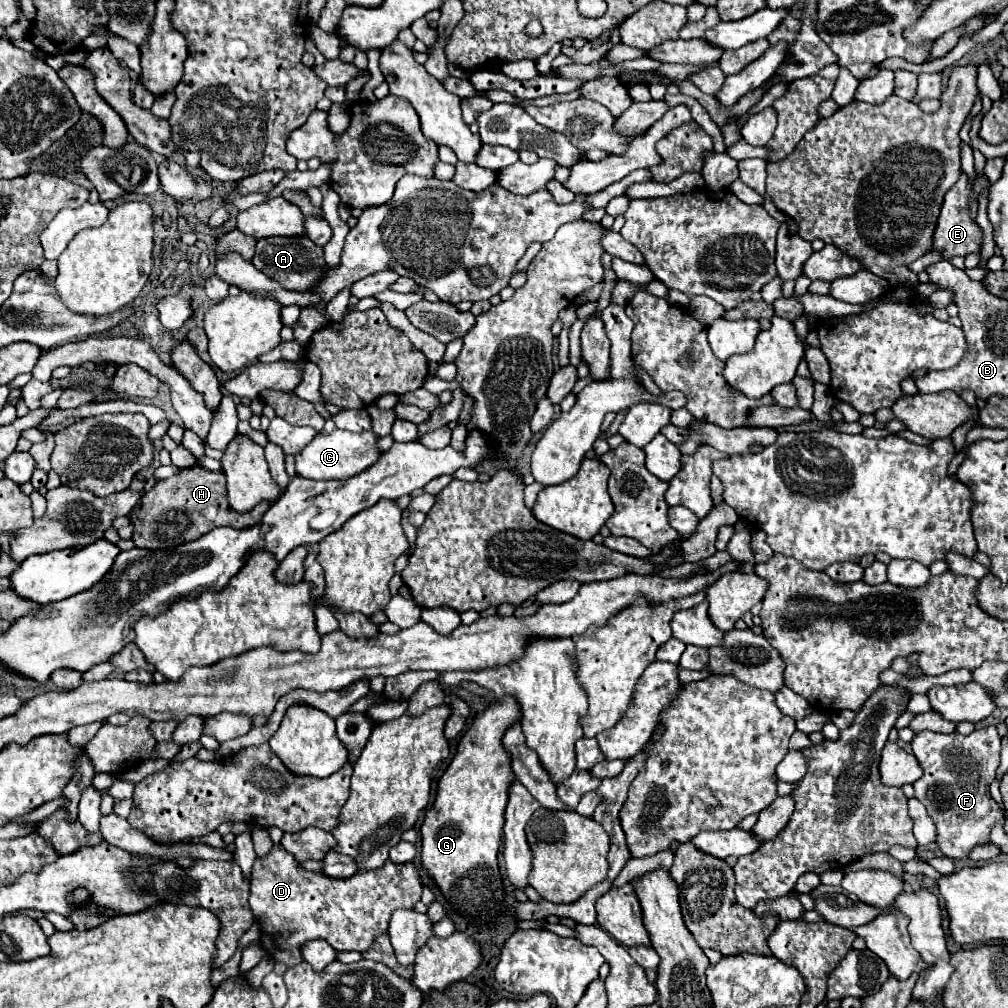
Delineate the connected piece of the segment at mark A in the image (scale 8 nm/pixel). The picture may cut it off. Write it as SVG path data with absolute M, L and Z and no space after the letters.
M308 235L296 237L268 237L260 239L256 245L256 253L252 265L262 271L268 279L280 283L288 291L312 293L316 285L320 285L328 273L328 265L324 261L324 247L316 245Z

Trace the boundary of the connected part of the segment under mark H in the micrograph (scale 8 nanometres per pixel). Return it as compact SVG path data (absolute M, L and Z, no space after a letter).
M198 465L180 469L176 475L158 481L148 493L142 495L142 505L138 511L132 511L130 523L134 525L132 541L140 549L166 549L166 547L178 547L182 543L194 541L202 537L204 533L216 529L216 527L234 527L244 529L260 523L260 517L266 513L266 509L272 505L272 501L260 501L252 511L248 513L236 513L226 497L226 477L224 473L212 473Z

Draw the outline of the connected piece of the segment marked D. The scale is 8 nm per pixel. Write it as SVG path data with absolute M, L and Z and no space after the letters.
M274 845L272 851L270 851L264 859L258 859L258 861L254 863L254 867L252 867L250 899L248 899L248 901L250 901L250 909L252 909L254 917L256 917L258 923L260 923L260 945L264 947L266 955L268 955L272 961L276 961L276 963L284 963L284 965L288 965L288 967L294 967L294 965L298 965L298 963L304 961L304 957L302 957L302 945L308 943L308 941L312 941L312 939L326 939L328 943L332 943L332 947L334 947L336 951L364 951L364 949L368 949L368 947L374 943L374 939L376 939L378 935L384 935L384 933L388 931L388 923L390 923L392 913L394 913L396 909L410 909L410 907L414 907L414 903L420 901L420 895L422 895L422 883L420 883L420 877L418 877L418 873L416 873L414 863L404 863L404 865L400 865L400 863L394 863L394 861L388 859L380 869L374 869L374 871L368 871L368 873L356 873L356 875L352 875L352 877L348 877L348 879L330 879L330 877L324 877L322 873L314 873L314 871L304 871L304 869L300 869L298 863L294 861L294 857L292 857L288 851L284 851L282 845Z

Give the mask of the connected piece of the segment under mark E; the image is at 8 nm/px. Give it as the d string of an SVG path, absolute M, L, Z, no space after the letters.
M964 171L960 173L960 179L956 181L956 185L952 189L948 189L944 195L944 203L942 203L940 217L938 217L934 235L932 235L932 249L930 251L940 251L942 259L954 259L958 255L966 257L970 253L980 253L984 231L976 223L976 219L970 217L970 195L976 193L976 197L980 199L984 195L984 189L988 189L988 187L990 187L990 181L984 173L976 173L974 179L970 179Z

